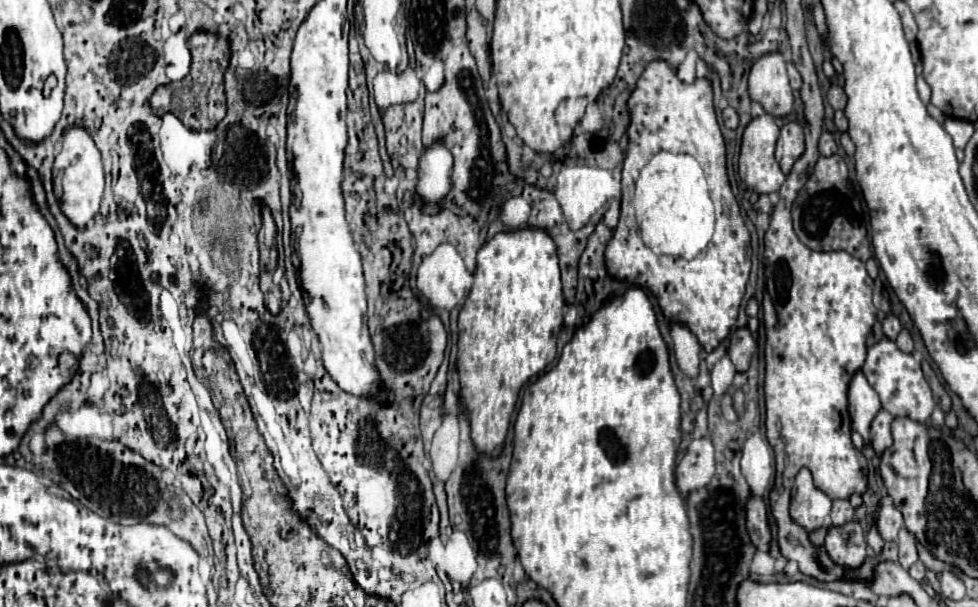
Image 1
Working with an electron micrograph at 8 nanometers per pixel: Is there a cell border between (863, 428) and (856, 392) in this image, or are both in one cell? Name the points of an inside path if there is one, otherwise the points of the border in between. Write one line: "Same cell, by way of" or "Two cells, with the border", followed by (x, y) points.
Same cell, by way of (860, 410)

